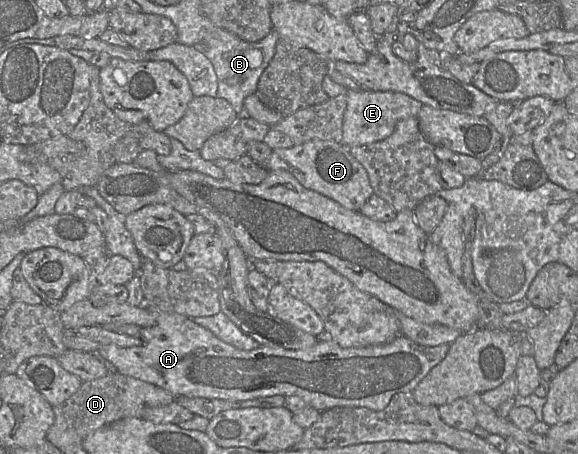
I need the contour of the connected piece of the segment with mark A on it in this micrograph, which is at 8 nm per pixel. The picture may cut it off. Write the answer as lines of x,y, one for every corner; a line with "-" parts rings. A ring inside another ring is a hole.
157,309
148,310
156,314
156,323
141,329
142,345
120,347
110,344
100,348
98,352
112,363
119,373
154,384
175,397
242,402
275,395
298,396
308,406
320,412
335,407
366,407
373,411
381,411
387,407
396,393
412,392
431,369
445,358
451,345
443,343
434,347
423,346
399,335
381,345
343,348
325,335
318,338
314,346
305,350
287,350
260,345
256,349
243,351
223,342
211,331
184,315

